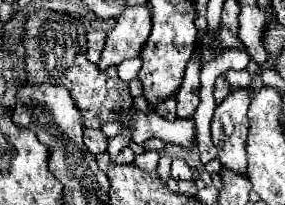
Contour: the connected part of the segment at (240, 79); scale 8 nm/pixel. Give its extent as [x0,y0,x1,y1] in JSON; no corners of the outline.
[224,70,250,90]

